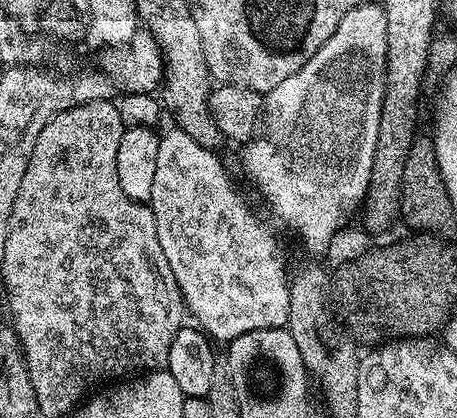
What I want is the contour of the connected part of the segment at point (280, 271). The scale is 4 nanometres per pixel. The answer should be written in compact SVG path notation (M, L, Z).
M171 128L165 135L164 133L158 140L158 155L156 156L156 177L152 179L152 196L149 200L149 208L156 220L156 232L160 236L160 248L164 248L164 256L172 268L174 284L178 288L181 301L185 309L194 313L193 321L215 343L229 344L236 336L244 336L244 332L256 332L260 328L282 328L286 326L288 312L290 311L290 284L288 273L286 274L286 262L282 259L282 250L278 247L276 239L270 235L270 230L246 207L244 199L238 195L236 187L230 183L230 178L226 175L226 170L222 167L222 162L217 158L215 151L209 146L196 144L192 136L188 136L184 131Z

